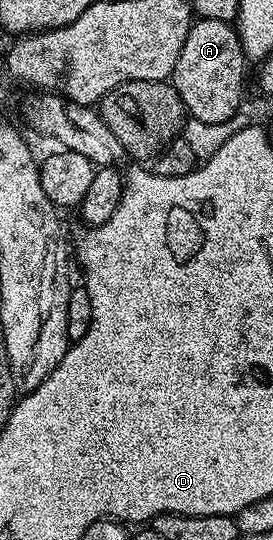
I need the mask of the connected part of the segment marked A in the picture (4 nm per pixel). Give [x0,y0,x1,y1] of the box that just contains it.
[170,18,246,123]

